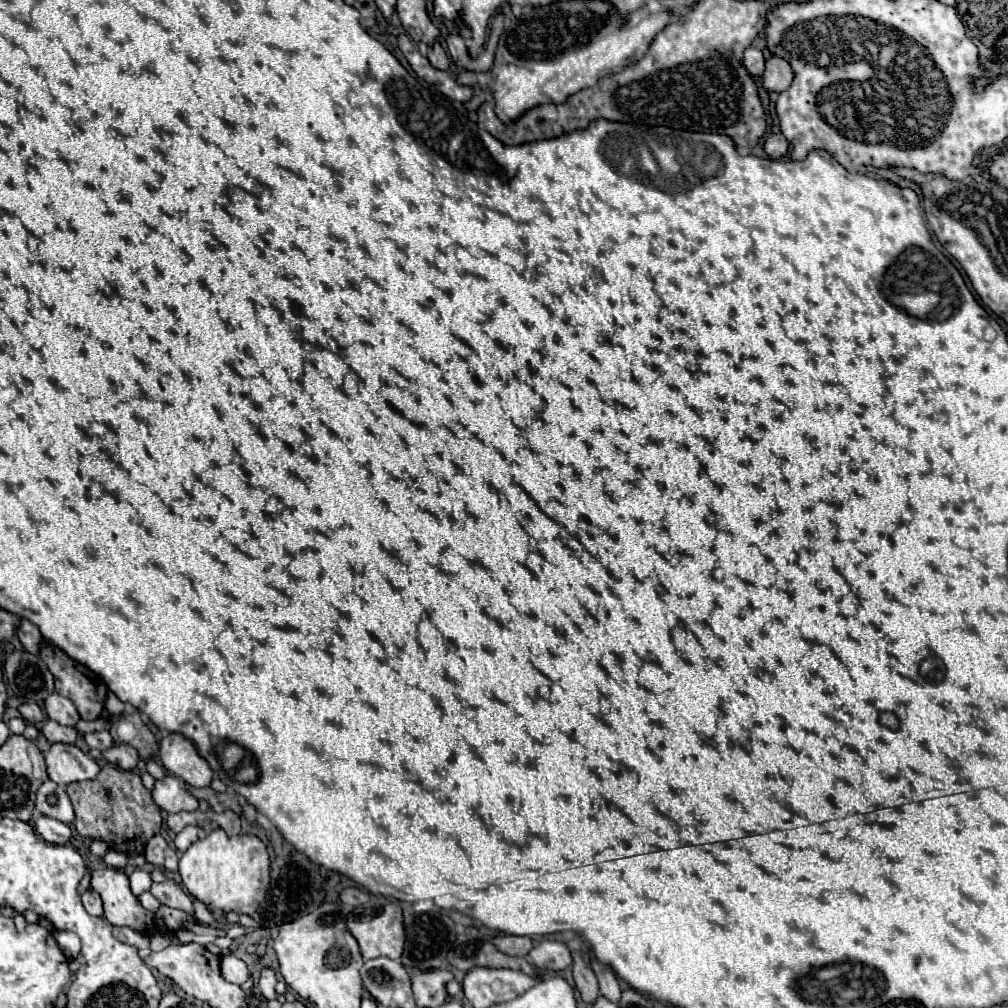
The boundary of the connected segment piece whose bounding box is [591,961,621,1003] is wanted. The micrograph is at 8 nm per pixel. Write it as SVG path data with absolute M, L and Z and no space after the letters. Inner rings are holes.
M593 961L593 963L591 963L591 969L593 969L595 975L597 975L601 995L607 997L609 1001L617 1003L619 997L621 997L621 987L619 987L619 981L617 981L615 973L611 971L611 967L607 967L607 965L599 963L599 961Z

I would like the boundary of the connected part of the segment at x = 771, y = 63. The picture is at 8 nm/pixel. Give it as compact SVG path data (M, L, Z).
M769 57L767 59L765 71L763 71L763 87L769 93L785 91L791 85L791 79L793 79L793 71L791 71L787 61L783 61L779 57Z

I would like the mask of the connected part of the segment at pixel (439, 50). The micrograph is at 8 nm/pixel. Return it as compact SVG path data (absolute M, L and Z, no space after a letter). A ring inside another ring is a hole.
M438 41L433 44L427 57L435 68L445 71L449 69L450 57Z

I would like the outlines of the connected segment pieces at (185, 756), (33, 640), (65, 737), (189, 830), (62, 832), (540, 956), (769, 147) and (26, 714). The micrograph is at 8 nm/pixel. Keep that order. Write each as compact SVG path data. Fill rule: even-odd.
M169 733L161 739L159 757L163 767L181 777L187 785L207 787L211 783L213 771L207 761L197 753L197 747L191 739L181 733Z
M19 619L17 637L21 639L21 643L23 643L23 647L25 647L27 651L39 653L39 639L43 639L43 637L41 637L37 625L33 625L33 623L27 621L27 619Z
M47 719L41 727L41 733L45 735L45 739L49 743L75 743L75 737L77 737L77 731L73 727L65 727L65 725L59 725L51 719Z
M185 827L177 837L175 837L175 847L179 849L179 851L187 851L189 847L191 847L191 843L195 843L195 841L199 841L199 839L203 839L205 837L205 831L203 829L199 829L199 827Z
M39 815L35 819L35 831L49 843L55 843L55 845L65 845L69 843L71 839L71 829L69 825L53 819L53 817L45 817L45 815Z
M543 939L529 951L529 957L537 969L547 969L547 971L561 971L571 965L571 953L567 945L561 941Z
M781 133L769 135L769 137L765 139L763 151L765 151L771 159L783 159L783 157L789 153L789 143L787 143L787 139L785 139Z
M23 703L23 705L19 707L19 713L21 713L21 717L23 717L25 721L29 721L29 723L39 723L39 721L43 721L43 711L39 709L37 703Z

